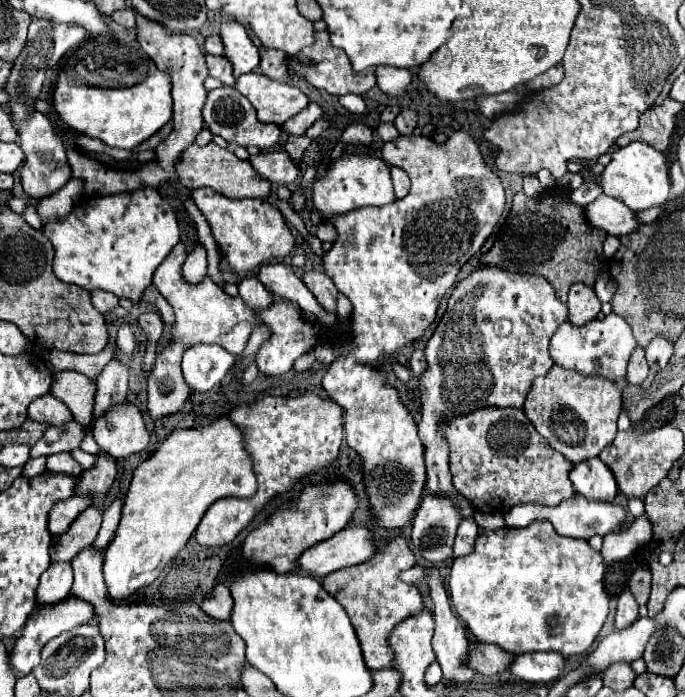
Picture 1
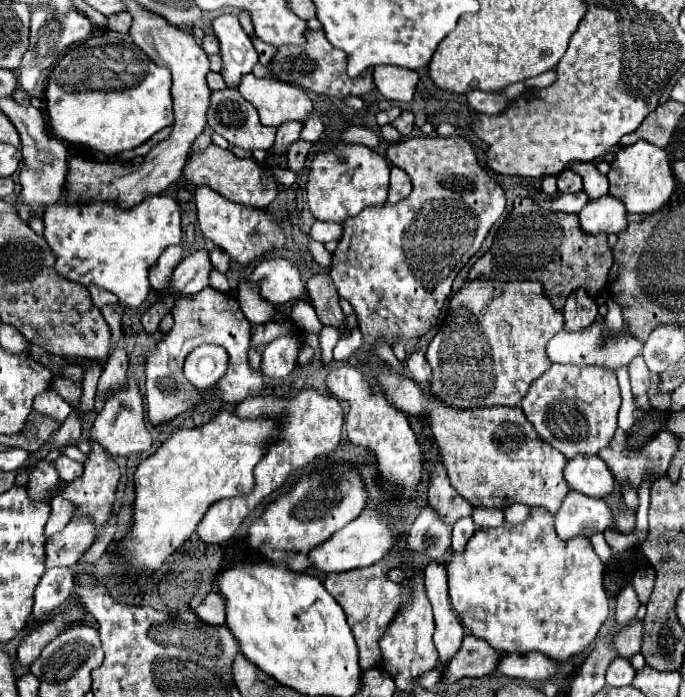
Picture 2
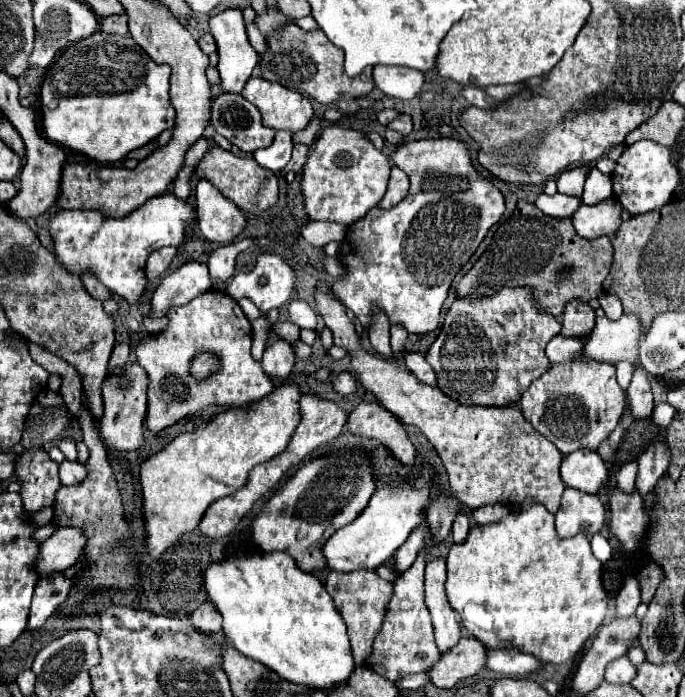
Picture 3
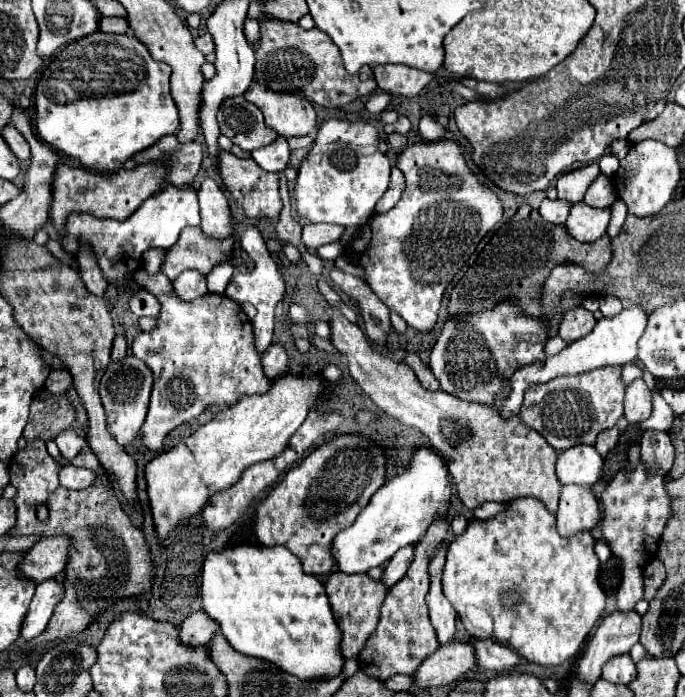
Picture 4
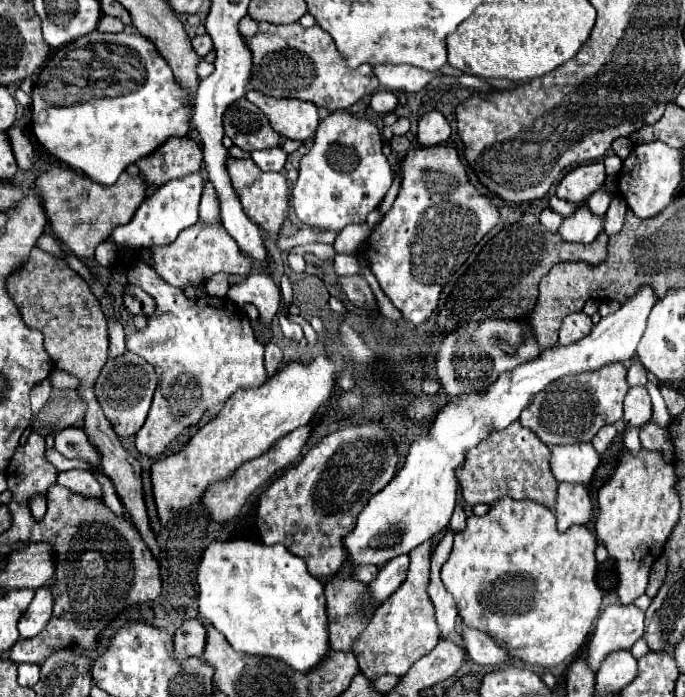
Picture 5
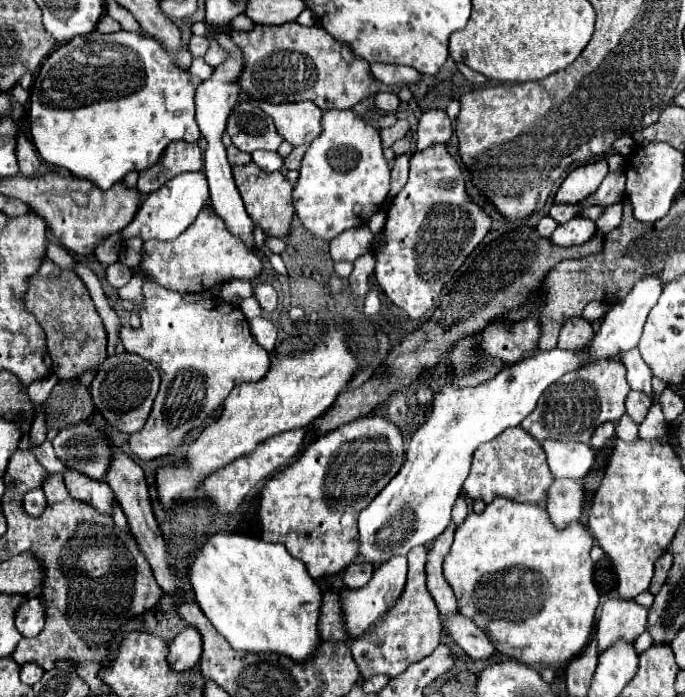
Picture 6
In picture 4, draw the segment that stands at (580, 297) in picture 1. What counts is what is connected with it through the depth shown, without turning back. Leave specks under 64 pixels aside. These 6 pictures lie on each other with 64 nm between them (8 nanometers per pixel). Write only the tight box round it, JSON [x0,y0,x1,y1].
[558,306,596,342]

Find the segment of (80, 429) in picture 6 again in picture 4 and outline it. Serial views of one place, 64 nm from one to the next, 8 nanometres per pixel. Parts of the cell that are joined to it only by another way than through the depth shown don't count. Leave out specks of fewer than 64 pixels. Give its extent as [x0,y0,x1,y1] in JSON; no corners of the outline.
[56,430,86,460]

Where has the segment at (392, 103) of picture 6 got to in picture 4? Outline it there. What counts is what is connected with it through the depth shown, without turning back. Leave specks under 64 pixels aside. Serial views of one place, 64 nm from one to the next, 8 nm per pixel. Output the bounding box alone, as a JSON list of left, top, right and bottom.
[365,92,392,114]

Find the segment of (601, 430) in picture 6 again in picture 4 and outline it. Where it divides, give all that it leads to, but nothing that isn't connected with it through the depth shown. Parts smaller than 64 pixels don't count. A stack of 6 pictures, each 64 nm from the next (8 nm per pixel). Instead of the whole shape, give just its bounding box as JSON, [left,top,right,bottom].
[596,428,618,456]

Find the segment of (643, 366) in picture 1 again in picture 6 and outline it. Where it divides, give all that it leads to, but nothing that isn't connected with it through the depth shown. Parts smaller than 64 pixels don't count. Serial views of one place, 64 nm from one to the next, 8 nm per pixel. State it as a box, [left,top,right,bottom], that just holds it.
[626,390,652,424]

